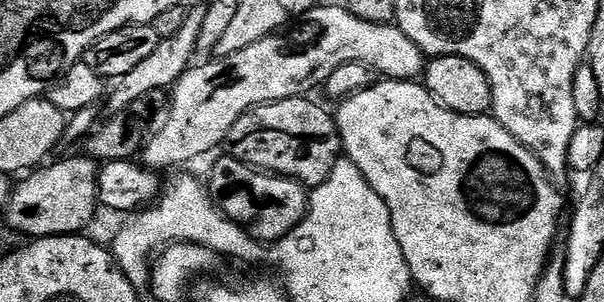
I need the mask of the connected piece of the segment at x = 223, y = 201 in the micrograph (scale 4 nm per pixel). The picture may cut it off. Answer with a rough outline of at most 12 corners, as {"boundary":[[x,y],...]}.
{"boundary":[[228,153],[207,186],[252,239],[278,242],[309,209],[305,184]]}

